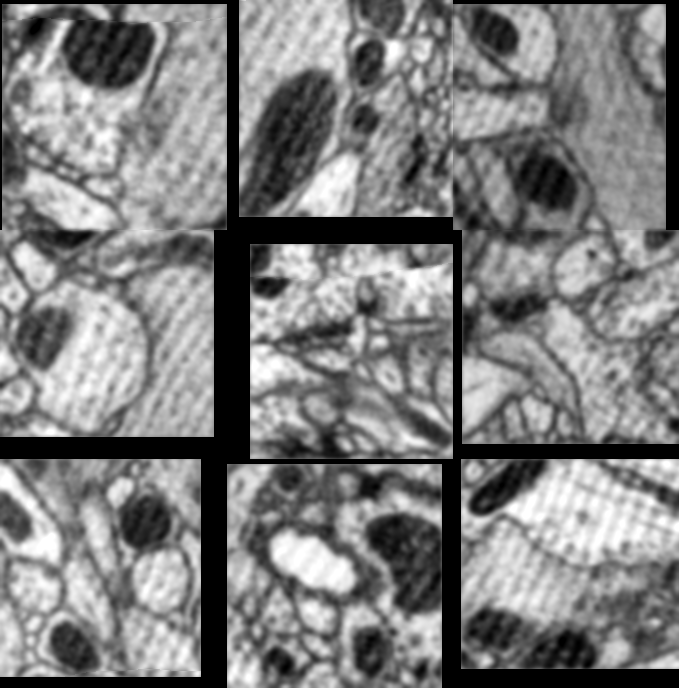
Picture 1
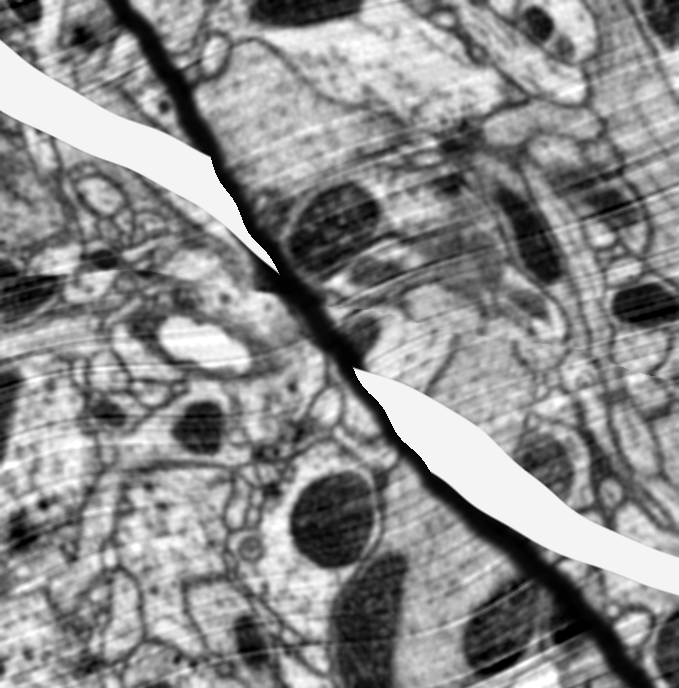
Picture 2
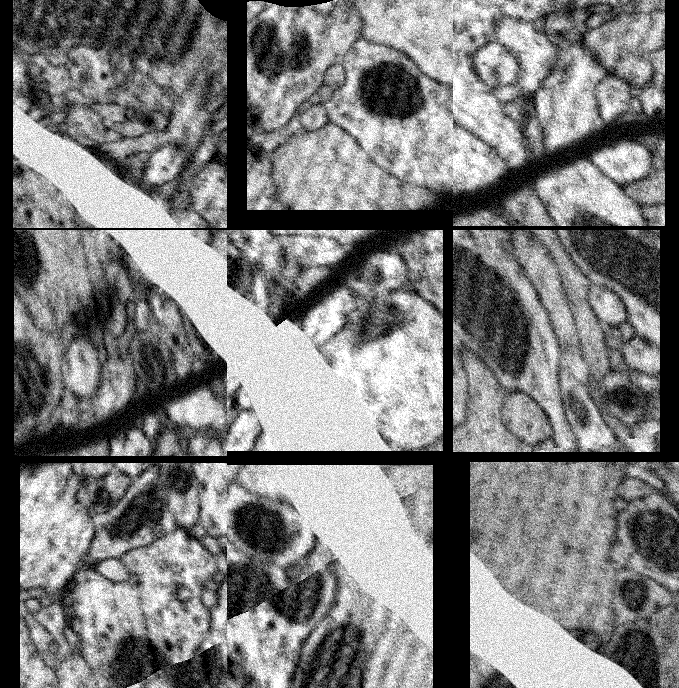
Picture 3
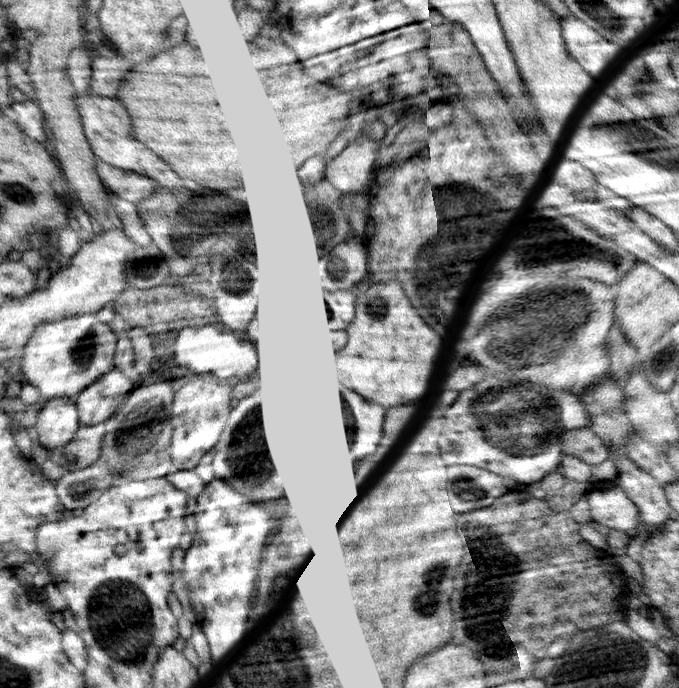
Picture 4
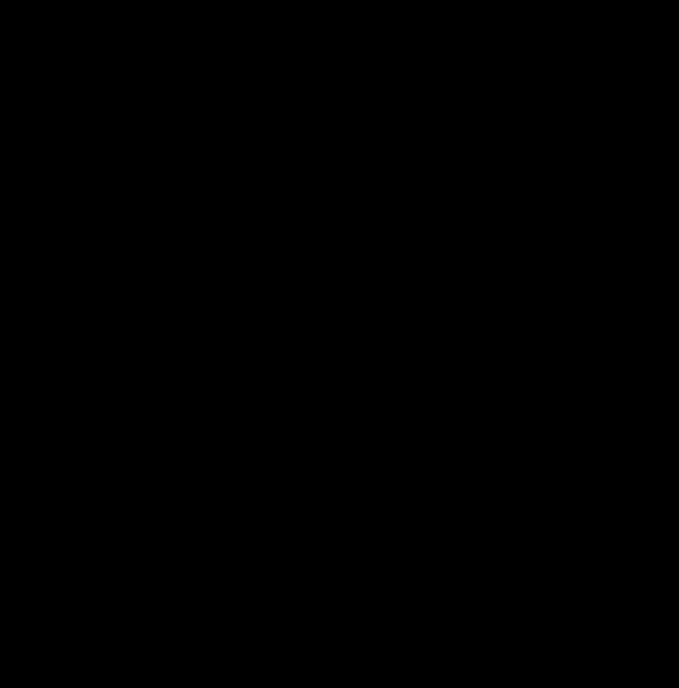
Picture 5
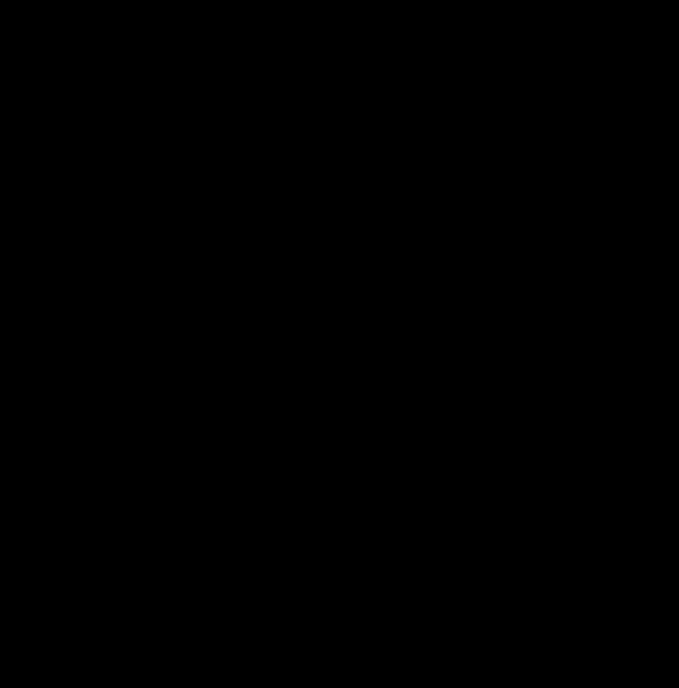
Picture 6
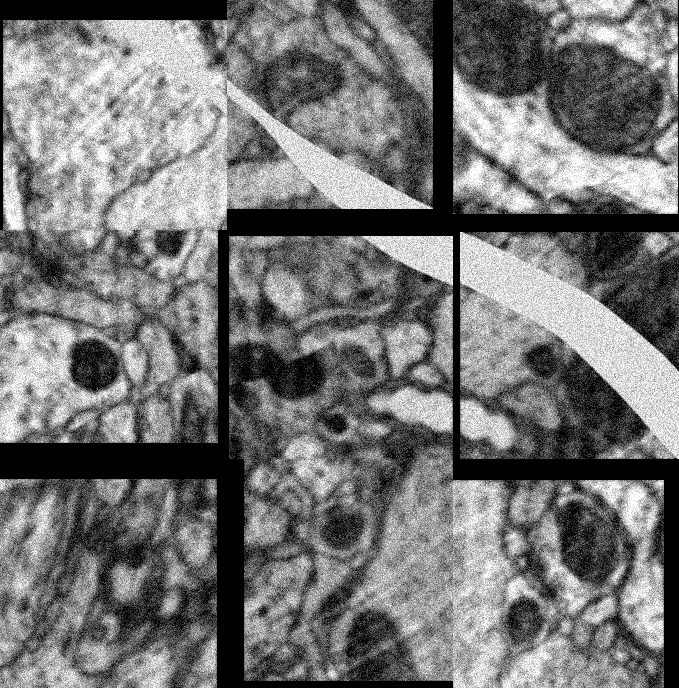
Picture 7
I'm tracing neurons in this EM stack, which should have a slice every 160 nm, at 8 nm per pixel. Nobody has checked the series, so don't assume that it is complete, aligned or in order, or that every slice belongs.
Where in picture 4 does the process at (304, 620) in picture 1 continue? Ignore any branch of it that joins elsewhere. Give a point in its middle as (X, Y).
(73, 357)

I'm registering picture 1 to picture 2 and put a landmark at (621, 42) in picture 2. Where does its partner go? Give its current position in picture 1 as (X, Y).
(595, 60)

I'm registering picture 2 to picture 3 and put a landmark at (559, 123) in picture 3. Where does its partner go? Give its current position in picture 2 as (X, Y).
(498, 5)

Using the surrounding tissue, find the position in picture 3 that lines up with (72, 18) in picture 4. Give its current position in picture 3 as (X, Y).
(219, 115)

